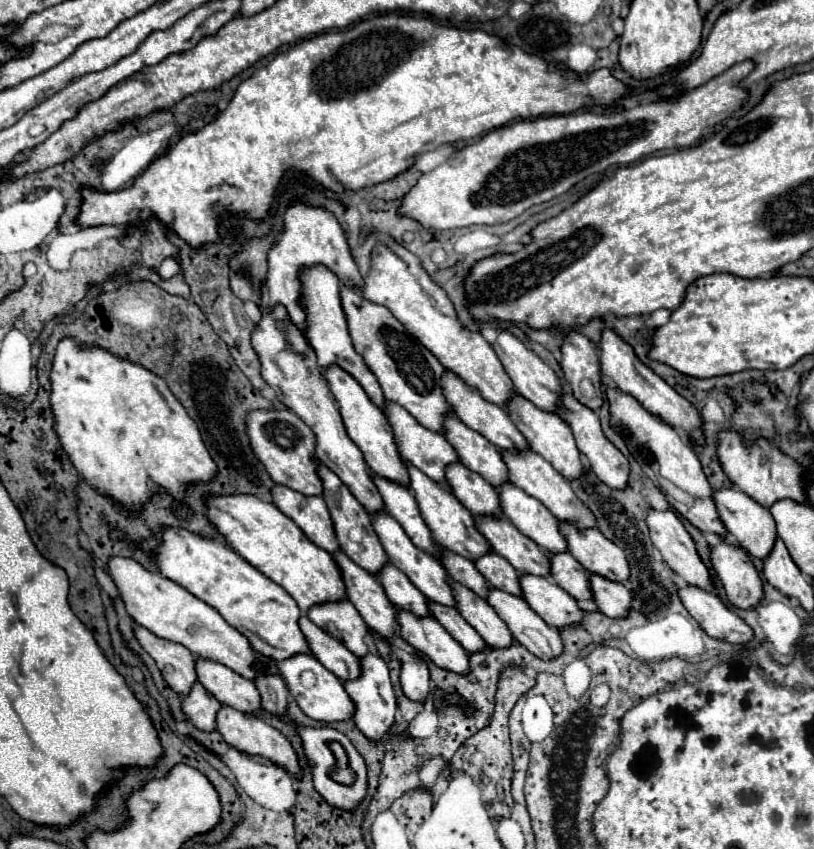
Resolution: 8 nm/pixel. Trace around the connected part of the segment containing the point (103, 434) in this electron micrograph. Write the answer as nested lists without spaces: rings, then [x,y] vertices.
[[[65,337],[57,343],[49,381],[49,403],[59,443],[75,469],[87,477],[91,485],[99,485],[103,493],[111,493],[111,497],[123,503],[131,513],[139,511],[155,491],[169,491],[177,499],[175,511],[187,515],[187,509],[179,505],[187,485],[215,477],[215,461],[211,461],[195,421],[187,417],[187,411],[159,375],[147,371],[143,365],[121,359],[103,347],[87,347],[75,337]]]

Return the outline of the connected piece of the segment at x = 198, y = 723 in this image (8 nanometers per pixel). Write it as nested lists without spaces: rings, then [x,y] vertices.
[[[193,683],[191,691],[181,699],[181,711],[201,731],[215,729],[215,713],[219,711],[219,705],[221,703],[199,683]]]

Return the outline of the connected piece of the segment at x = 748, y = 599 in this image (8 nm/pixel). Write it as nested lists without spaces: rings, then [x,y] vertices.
[[[719,543],[711,547],[711,565],[723,583],[729,603],[737,609],[753,609],[763,599],[763,581],[749,555],[741,547]]]

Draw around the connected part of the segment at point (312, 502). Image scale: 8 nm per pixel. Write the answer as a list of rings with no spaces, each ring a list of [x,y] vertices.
[[[275,485],[271,489],[271,495],[275,507],[293,519],[309,541],[329,553],[335,553],[335,549],[339,549],[329,509],[321,497],[301,495],[285,485]]]

